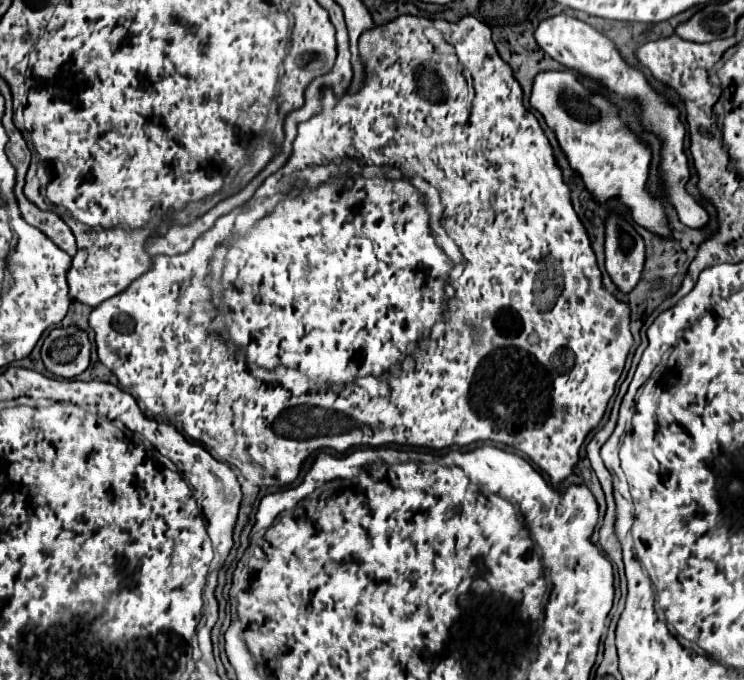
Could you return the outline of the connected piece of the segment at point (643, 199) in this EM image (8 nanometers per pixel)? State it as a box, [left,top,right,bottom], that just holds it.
[530,71,670,237]

